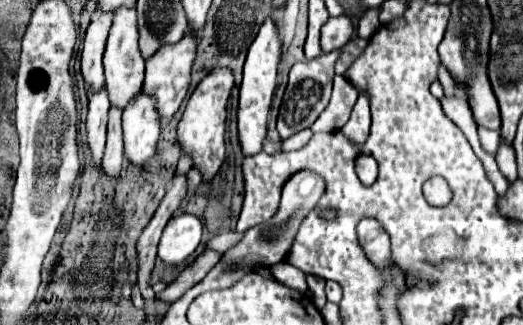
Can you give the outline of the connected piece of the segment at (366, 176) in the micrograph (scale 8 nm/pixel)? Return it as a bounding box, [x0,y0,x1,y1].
[355,156,377,186]

